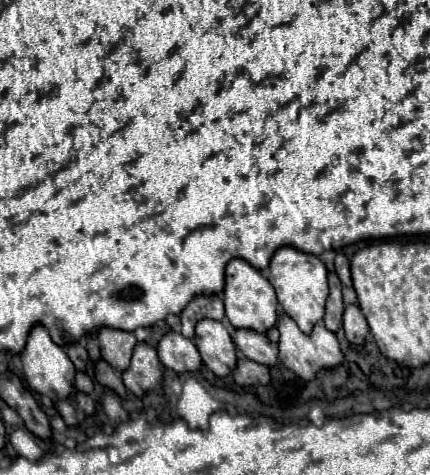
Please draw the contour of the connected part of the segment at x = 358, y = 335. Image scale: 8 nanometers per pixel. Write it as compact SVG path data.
M347 306L345 308L343 330L345 330L345 336L351 344L357 344L357 346L365 344L365 338L369 334L369 326L367 326L365 316L361 314L359 306Z

